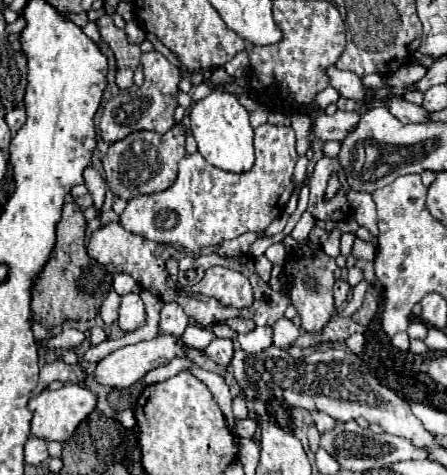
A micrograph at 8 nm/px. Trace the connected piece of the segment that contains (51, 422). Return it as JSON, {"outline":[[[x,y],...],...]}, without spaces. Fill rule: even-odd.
{"outline":[[[66,384],[60,390],[42,390],[38,396],[32,396],[28,402],[28,408],[32,410],[32,436],[42,438],[42,440],[56,440],[56,442],[66,442],[72,438],[76,426],[94,410],[96,406],[96,396],[80,388],[78,384]]]}

